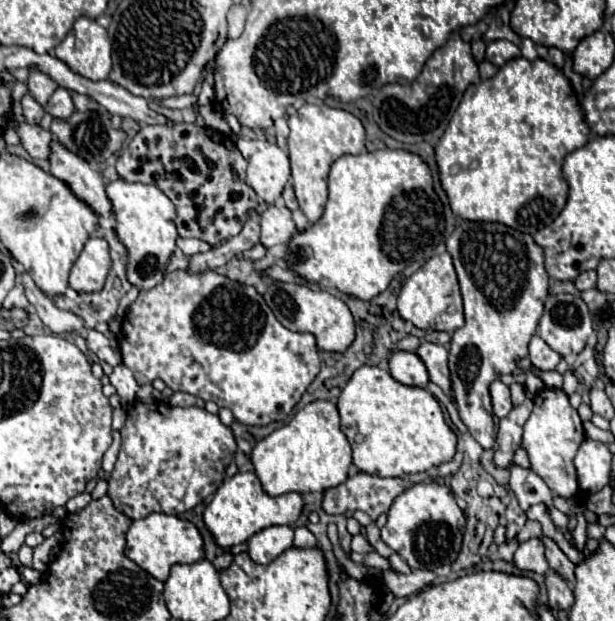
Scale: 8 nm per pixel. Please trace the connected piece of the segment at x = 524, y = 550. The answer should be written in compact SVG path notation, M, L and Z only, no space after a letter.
M530 538L528 542L522 542L518 546L518 550L514 552L512 564L518 570L536 572L536 574L546 574L550 570L548 562L544 558L544 546L542 546L540 538Z

